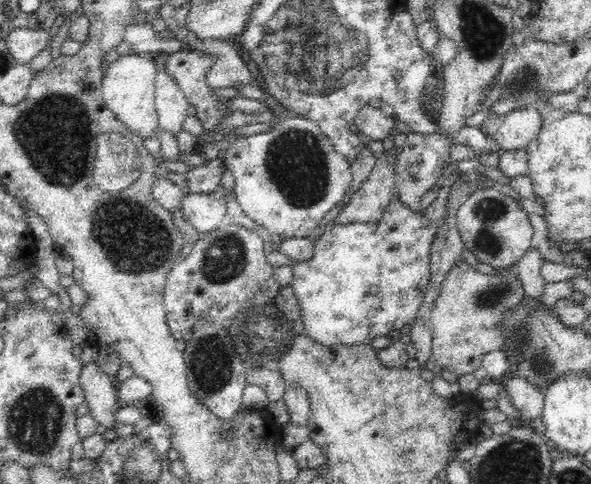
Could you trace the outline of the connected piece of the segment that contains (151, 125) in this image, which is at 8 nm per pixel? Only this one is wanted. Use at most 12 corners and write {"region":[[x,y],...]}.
{"region":[[121,55],[103,97],[140,139],[158,136],[156,63]]}

